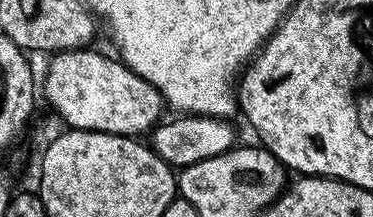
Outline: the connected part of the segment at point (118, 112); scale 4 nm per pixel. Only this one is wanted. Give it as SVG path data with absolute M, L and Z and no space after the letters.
M94 50L59 51L51 58L54 60L46 71L46 99L51 109L66 122L67 128L76 131L145 136L163 118L162 94L127 67L121 58L109 59Z

